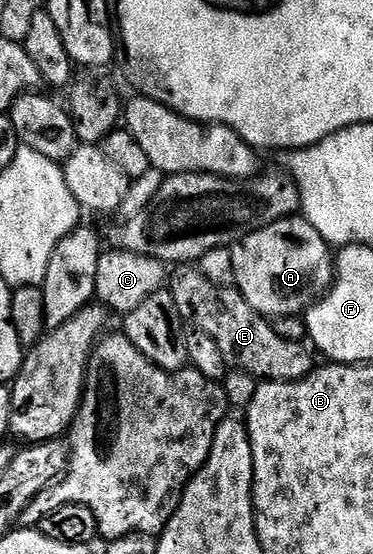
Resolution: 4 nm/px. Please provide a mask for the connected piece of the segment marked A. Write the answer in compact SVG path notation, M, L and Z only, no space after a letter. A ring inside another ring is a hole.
M290 217L288 219L280 219L275 221L275 225L267 225L263 229L259 229L255 233L251 233L247 237L237 240L232 244L233 260L235 261L235 287L240 291L242 297L247 301L247 305L251 305L251 309L255 309L259 314L268 317L270 320L281 319L285 315L301 315L313 306L314 302L321 298L326 291L333 285L335 278L335 255L331 250L330 244L325 242L323 236L312 227L304 217Z

